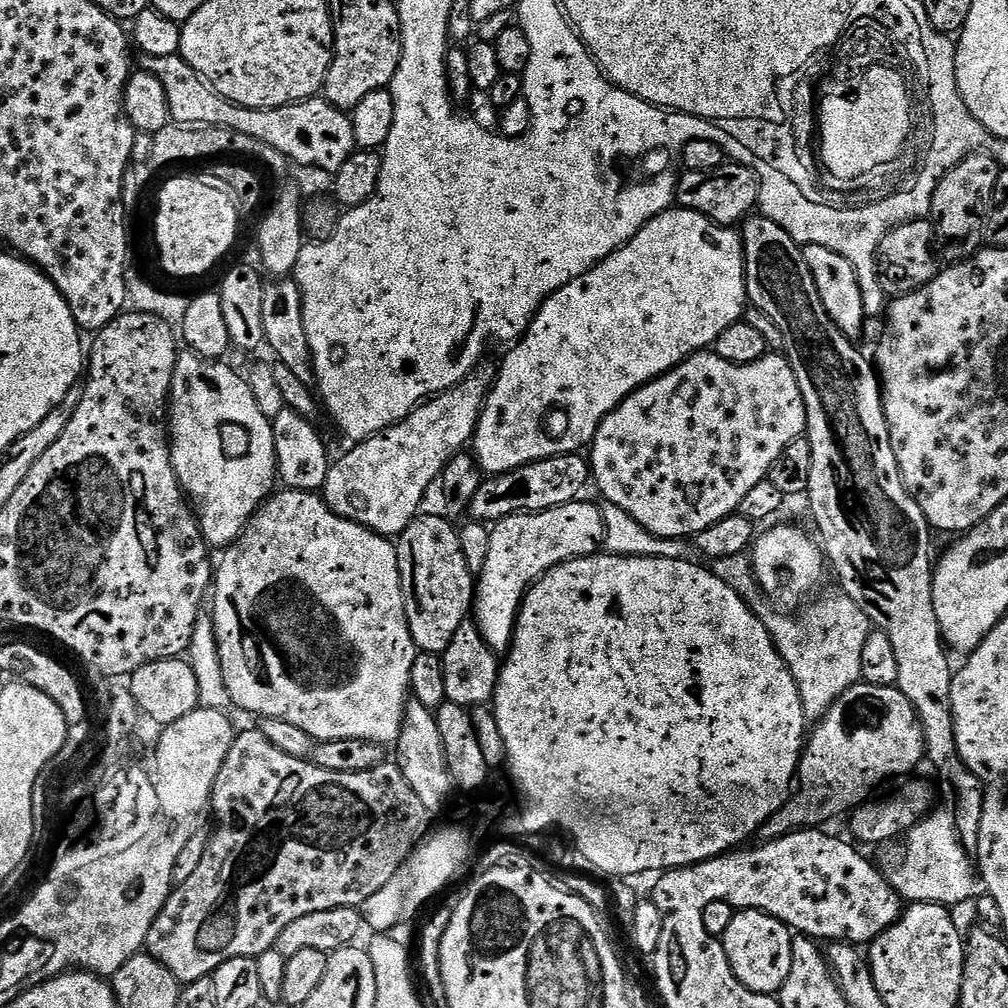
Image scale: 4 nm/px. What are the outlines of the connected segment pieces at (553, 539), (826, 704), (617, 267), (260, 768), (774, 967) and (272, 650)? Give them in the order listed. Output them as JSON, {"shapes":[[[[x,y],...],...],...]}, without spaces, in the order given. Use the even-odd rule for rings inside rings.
{"shapes":[[[[577,498],[570,504],[563,504],[550,510],[519,512],[517,516],[507,516],[505,520],[497,520],[491,525],[490,554],[486,554],[486,566],[482,566],[474,580],[474,599],[470,616],[492,652],[504,654],[511,648],[520,604],[529,588],[544,573],[562,562],[573,560],[576,556],[594,556],[601,551],[604,543],[604,519],[595,503],[583,504],[582,501],[583,499]]],[[[747,555],[714,560],[710,567],[718,578],[722,578],[722,582],[729,584],[743,598],[753,612],[759,614],[778,654],[796,680],[805,721],[821,720],[826,710],[830,710],[830,706],[843,692],[850,690],[850,686],[861,683],[862,649],[866,647],[870,622],[864,611],[850,597],[845,596],[843,591],[836,590],[833,596],[805,603],[798,614],[789,614],[784,610],[763,612],[766,597],[756,583],[756,573],[752,571],[752,561]]],[[[673,206],[669,208],[667,212],[658,214],[648,224],[642,225],[642,227],[640,228],[640,233],[638,233],[634,237],[631,237],[631,239],[629,239],[627,242],[621,243],[619,247],[617,247],[616,251],[611,252],[610,255],[606,257],[606,259],[600,261],[600,263],[598,264],[595,264],[588,272],[582,273],[582,275],[578,278],[574,278],[566,286],[562,286],[560,289],[558,289],[557,292],[553,292],[552,295],[547,296],[547,298],[545,298],[544,300],[544,303],[541,304],[538,311],[536,311],[536,315],[528,321],[528,328],[525,330],[523,336],[521,336],[519,340],[515,341],[515,343],[513,343],[511,347],[509,347],[512,349],[510,349],[509,352],[505,354],[504,361],[499,361],[496,381],[494,381],[494,383],[490,385],[488,389],[488,397],[484,399],[484,409],[482,410],[482,414],[478,418],[478,426],[476,427],[476,432],[474,433],[470,441],[470,452],[472,456],[475,457],[475,461],[481,473],[487,474],[488,476],[497,476],[498,474],[509,472],[510,470],[514,470],[518,466],[524,466],[526,464],[529,464],[530,462],[534,462],[535,460],[550,458],[551,456],[566,456],[569,454],[576,454],[581,450],[587,449],[589,445],[591,445],[592,440],[595,438],[596,431],[598,430],[600,423],[603,422],[603,420],[605,420],[606,417],[610,415],[611,412],[614,411],[619,406],[619,404],[624,401],[625,398],[627,398],[627,396],[630,395],[630,393],[637,392],[637,390],[641,388],[642,385],[648,384],[651,380],[657,380],[659,376],[666,374],[670,371],[671,368],[678,367],[679,364],[681,364],[681,362],[686,359],[686,357],[692,356],[695,352],[702,352],[711,349],[713,345],[715,345],[718,334],[722,334],[722,330],[726,330],[726,326],[741,323],[745,309],[746,293],[744,291],[744,244],[740,240],[739,231],[737,231],[737,229],[732,226],[716,224],[710,218],[706,218],[702,214],[692,212],[688,208],[682,208],[679,206]]],[[[259,730],[244,732],[241,736],[239,733],[233,739],[230,750],[222,762],[222,768],[214,778],[210,812],[216,815],[216,829],[213,830],[212,837],[207,837],[202,862],[198,862],[198,866],[194,866],[194,870],[173,887],[160,913],[154,918],[146,941],[147,955],[162,962],[162,966],[166,966],[166,970],[170,970],[170,974],[174,974],[174,978],[180,981],[181,985],[193,984],[196,980],[211,977],[213,970],[230,956],[259,957],[260,953],[269,951],[275,945],[282,930],[286,930],[286,926],[290,926],[294,918],[302,918],[306,914],[331,908],[359,909],[382,886],[386,886],[386,882],[390,882],[396,870],[412,855],[416,845],[425,839],[424,827],[430,820],[430,813],[426,806],[422,806],[418,794],[410,790],[410,782],[406,782],[399,764],[381,762],[371,768],[371,771],[338,774],[334,770],[322,770],[308,760],[290,758],[290,754],[282,754],[282,750],[275,748],[266,738],[266,734]]],[[[758,908],[737,911],[726,926],[722,943],[738,982],[755,992],[779,993],[790,974],[793,935],[793,929],[785,921],[774,918],[768,912]]],[[[280,490],[261,504],[260,509],[248,519],[248,524],[242,530],[242,534],[229,548],[223,549],[221,556],[224,557],[221,558],[220,564],[218,560],[214,568],[214,587],[210,592],[210,604],[212,600],[210,619],[212,621],[212,630],[216,635],[216,659],[222,666],[222,678],[226,678],[226,690],[230,694],[233,705],[237,709],[240,707],[244,712],[253,712],[256,718],[263,718],[265,716],[282,718],[282,722],[290,722],[293,726],[299,726],[302,730],[306,730],[306,734],[310,734],[313,741],[316,742],[329,740],[330,738],[362,738],[363,740],[370,741],[371,744],[381,746],[395,745],[398,734],[400,733],[400,723],[404,720],[404,705],[410,696],[410,689],[408,687],[408,683],[410,682],[410,666],[414,666],[414,658],[418,651],[410,634],[410,626],[406,622],[406,610],[404,609],[404,599],[402,598],[402,582],[398,574],[398,554],[396,553],[395,543],[389,537],[380,536],[377,532],[371,532],[369,528],[363,528],[360,524],[356,524],[352,520],[347,520],[338,514],[334,514],[334,510],[330,510],[328,503],[317,495],[317,493]]]]}

